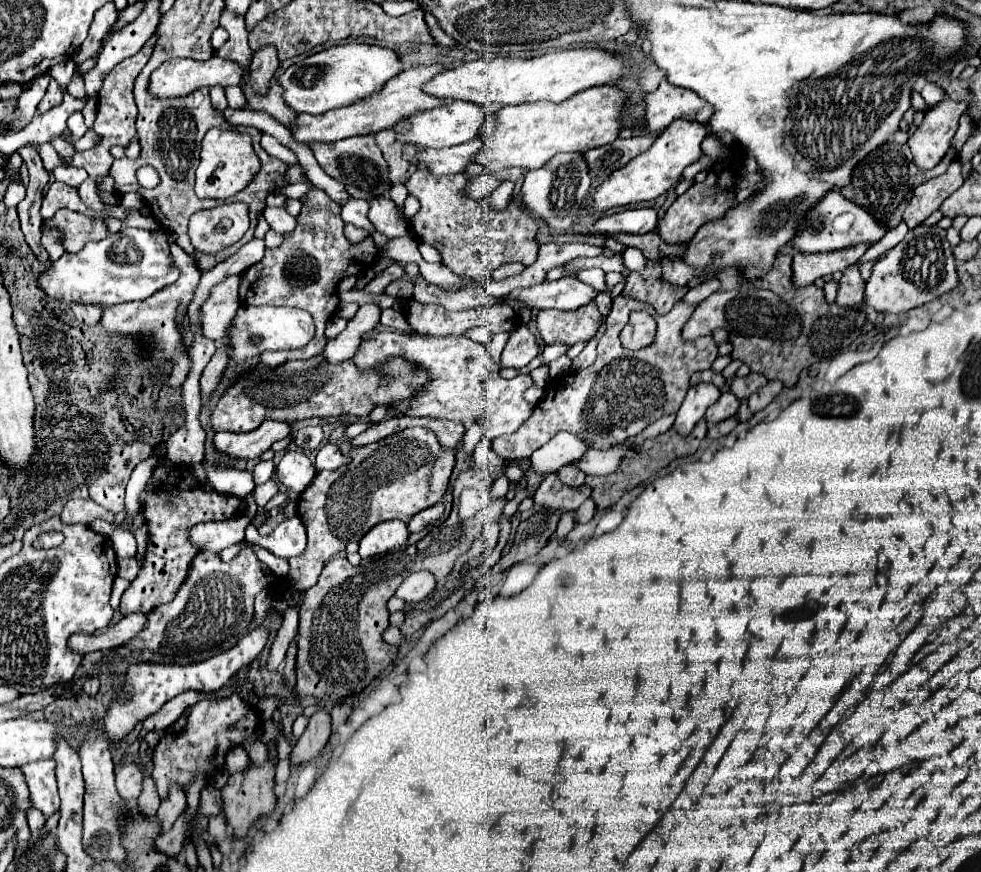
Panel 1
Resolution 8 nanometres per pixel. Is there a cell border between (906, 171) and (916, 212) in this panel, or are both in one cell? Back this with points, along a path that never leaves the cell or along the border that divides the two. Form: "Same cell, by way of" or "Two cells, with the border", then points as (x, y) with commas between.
Two cells, with the border (903, 221), (903, 213), (911, 202), (914, 190), (925, 183), (925, 181), (945, 173), (949, 165), (953, 161), (958, 160)

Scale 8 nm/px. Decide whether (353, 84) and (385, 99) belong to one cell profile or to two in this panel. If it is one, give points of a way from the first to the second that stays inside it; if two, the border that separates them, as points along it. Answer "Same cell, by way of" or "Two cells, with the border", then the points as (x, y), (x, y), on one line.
Two cells, with the border (298, 114), (318, 115), (371, 97), (371, 95), (381, 91), (393, 77), (397, 77), (399, 73), (402, 73), (405, 67)

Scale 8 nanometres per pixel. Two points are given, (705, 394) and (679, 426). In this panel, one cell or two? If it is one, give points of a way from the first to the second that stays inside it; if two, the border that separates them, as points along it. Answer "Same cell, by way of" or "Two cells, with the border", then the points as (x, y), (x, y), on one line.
Same cell, by way of (689, 408)

